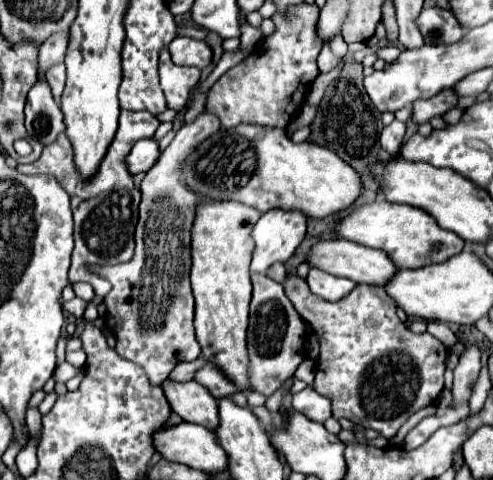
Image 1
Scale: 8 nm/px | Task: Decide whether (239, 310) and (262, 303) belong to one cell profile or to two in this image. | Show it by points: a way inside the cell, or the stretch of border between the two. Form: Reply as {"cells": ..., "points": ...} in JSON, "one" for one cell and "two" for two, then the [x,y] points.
{"cells":"two","points":[[249,389],[246,333],[248,328],[248,317],[250,312],[250,303],[252,300],[253,291],[252,280],[250,277],[251,274]]}

